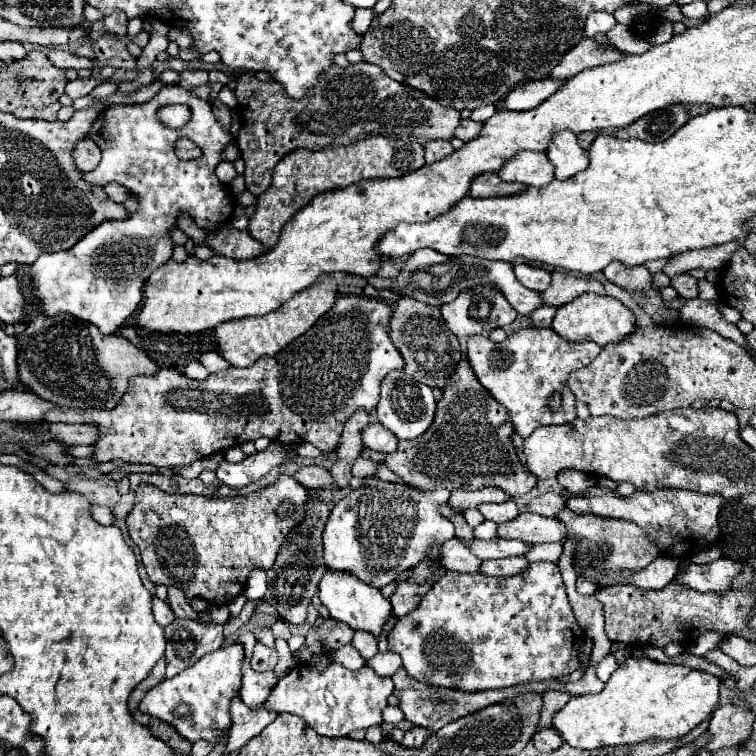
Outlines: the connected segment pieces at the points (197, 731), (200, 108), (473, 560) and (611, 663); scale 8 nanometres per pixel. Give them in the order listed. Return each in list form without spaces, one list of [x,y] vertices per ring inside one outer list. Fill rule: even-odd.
[[[231,644],[211,654],[205,654],[199,662],[195,662],[195,666],[151,688],[139,702],[139,710],[171,724],[189,742],[203,738],[211,744],[217,744],[219,740],[229,736],[229,728],[231,728],[229,708],[231,708],[231,700],[241,690],[243,658],[245,652],[241,644]]]
[[[165,86],[157,100],[151,100],[143,106],[111,106],[105,112],[101,112],[91,126],[87,134],[101,150],[101,162],[95,170],[85,172],[83,180],[95,186],[105,186],[109,182],[117,182],[129,190],[129,194],[137,200],[139,208],[135,212],[127,212],[125,220],[109,220],[99,226],[95,226],[89,234],[85,234],[73,248],[43,254],[35,264],[31,264],[29,276],[31,276],[31,294],[41,304],[41,310],[45,316],[57,316],[61,312],[71,314],[79,320],[95,324],[103,334],[113,334],[141,304],[141,288],[147,280],[147,276],[165,264],[173,254],[173,242],[171,242],[171,230],[177,226],[177,218],[181,214],[187,214],[195,220],[195,224],[203,230],[215,230],[219,226],[229,224],[235,208],[235,200],[225,184],[221,184],[215,176],[217,164],[223,160],[223,150],[231,142],[231,134],[223,130],[223,126],[213,116],[211,104],[207,100],[197,98],[193,92],[181,88],[181,86]],[[171,104],[185,104],[191,110],[191,118],[183,128],[169,128],[157,118],[157,110]],[[187,136],[193,140],[203,156],[191,160],[180,160],[175,153],[177,138]]]
[[[459,538],[447,540],[443,544],[439,560],[443,566],[447,566],[449,570],[455,570],[455,572],[469,572],[469,574],[481,572],[481,560],[475,554],[471,554]]]
[[[613,654],[605,656],[601,662],[595,664],[595,674],[597,674],[597,678],[599,678],[601,682],[607,682],[615,670],[617,670],[617,660],[615,660]]]

